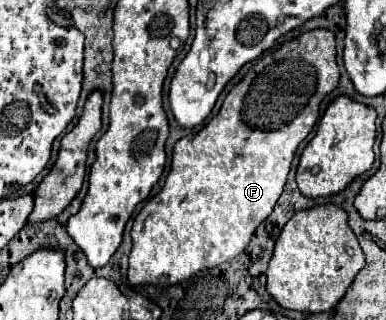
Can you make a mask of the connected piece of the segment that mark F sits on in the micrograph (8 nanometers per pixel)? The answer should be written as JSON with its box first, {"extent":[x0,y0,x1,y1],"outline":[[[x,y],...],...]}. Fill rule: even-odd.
{"extent":[129,29,339,285],"outline":[[[315,29],[283,43],[255,61],[247,75],[227,93],[219,113],[199,133],[175,143],[171,171],[161,191],[143,205],[133,221],[129,285],[175,285],[201,269],[217,267],[243,253],[257,225],[271,215],[283,193],[295,149],[311,133],[323,97],[339,83],[335,53],[335,37],[327,29]]]}

